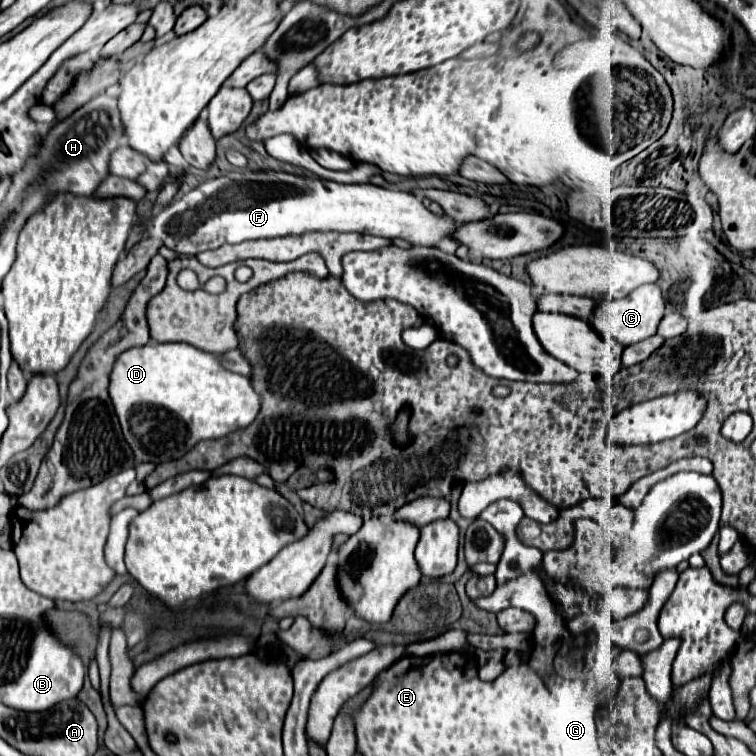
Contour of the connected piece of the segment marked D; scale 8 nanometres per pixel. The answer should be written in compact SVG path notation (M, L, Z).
M150 342L146 346L122 352L110 376L110 398L114 402L122 434L134 452L136 464L142 462L162 464L184 458L184 454L188 454L188 450L192 450L192 446L196 446L202 440L224 438L236 430L242 430L244 426L250 426L256 414L260 412L260 394L252 390L250 378L224 370L224 366L220 366L218 356L202 352L182 342L176 344Z

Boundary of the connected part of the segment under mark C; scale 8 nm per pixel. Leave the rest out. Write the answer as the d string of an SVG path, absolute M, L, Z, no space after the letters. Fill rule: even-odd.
M644 284L636 290L632 290L632 294L628 294L628 298L598 302L596 310L592 312L590 324L596 326L598 334L602 334L602 336L608 334L622 346L630 346L630 344L636 344L636 342L656 334L656 326L662 316L664 316L664 300L662 300L660 288L656 284Z

